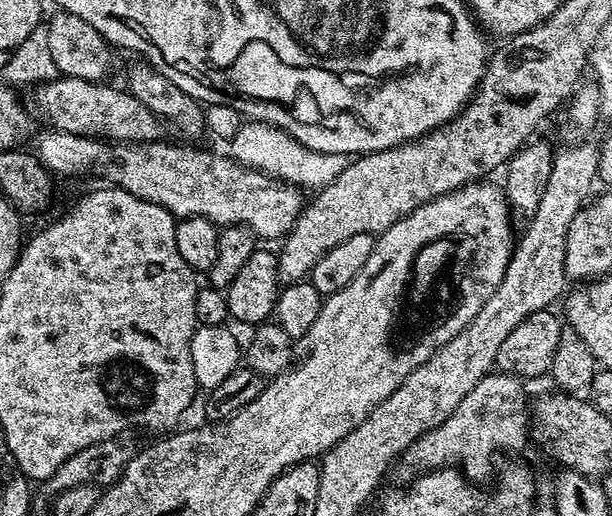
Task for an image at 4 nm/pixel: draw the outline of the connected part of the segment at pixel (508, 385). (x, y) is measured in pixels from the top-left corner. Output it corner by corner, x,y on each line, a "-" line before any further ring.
489,373
462,397
462,405
442,421
440,427
426,432
422,437
415,439
402,456
402,463
413,467
413,472
423,473
434,471
442,467
457,467
463,471
464,478
469,481
481,481
492,475
492,458
496,451
520,451
530,443
530,399
524,396
525,384
517,376
503,373

